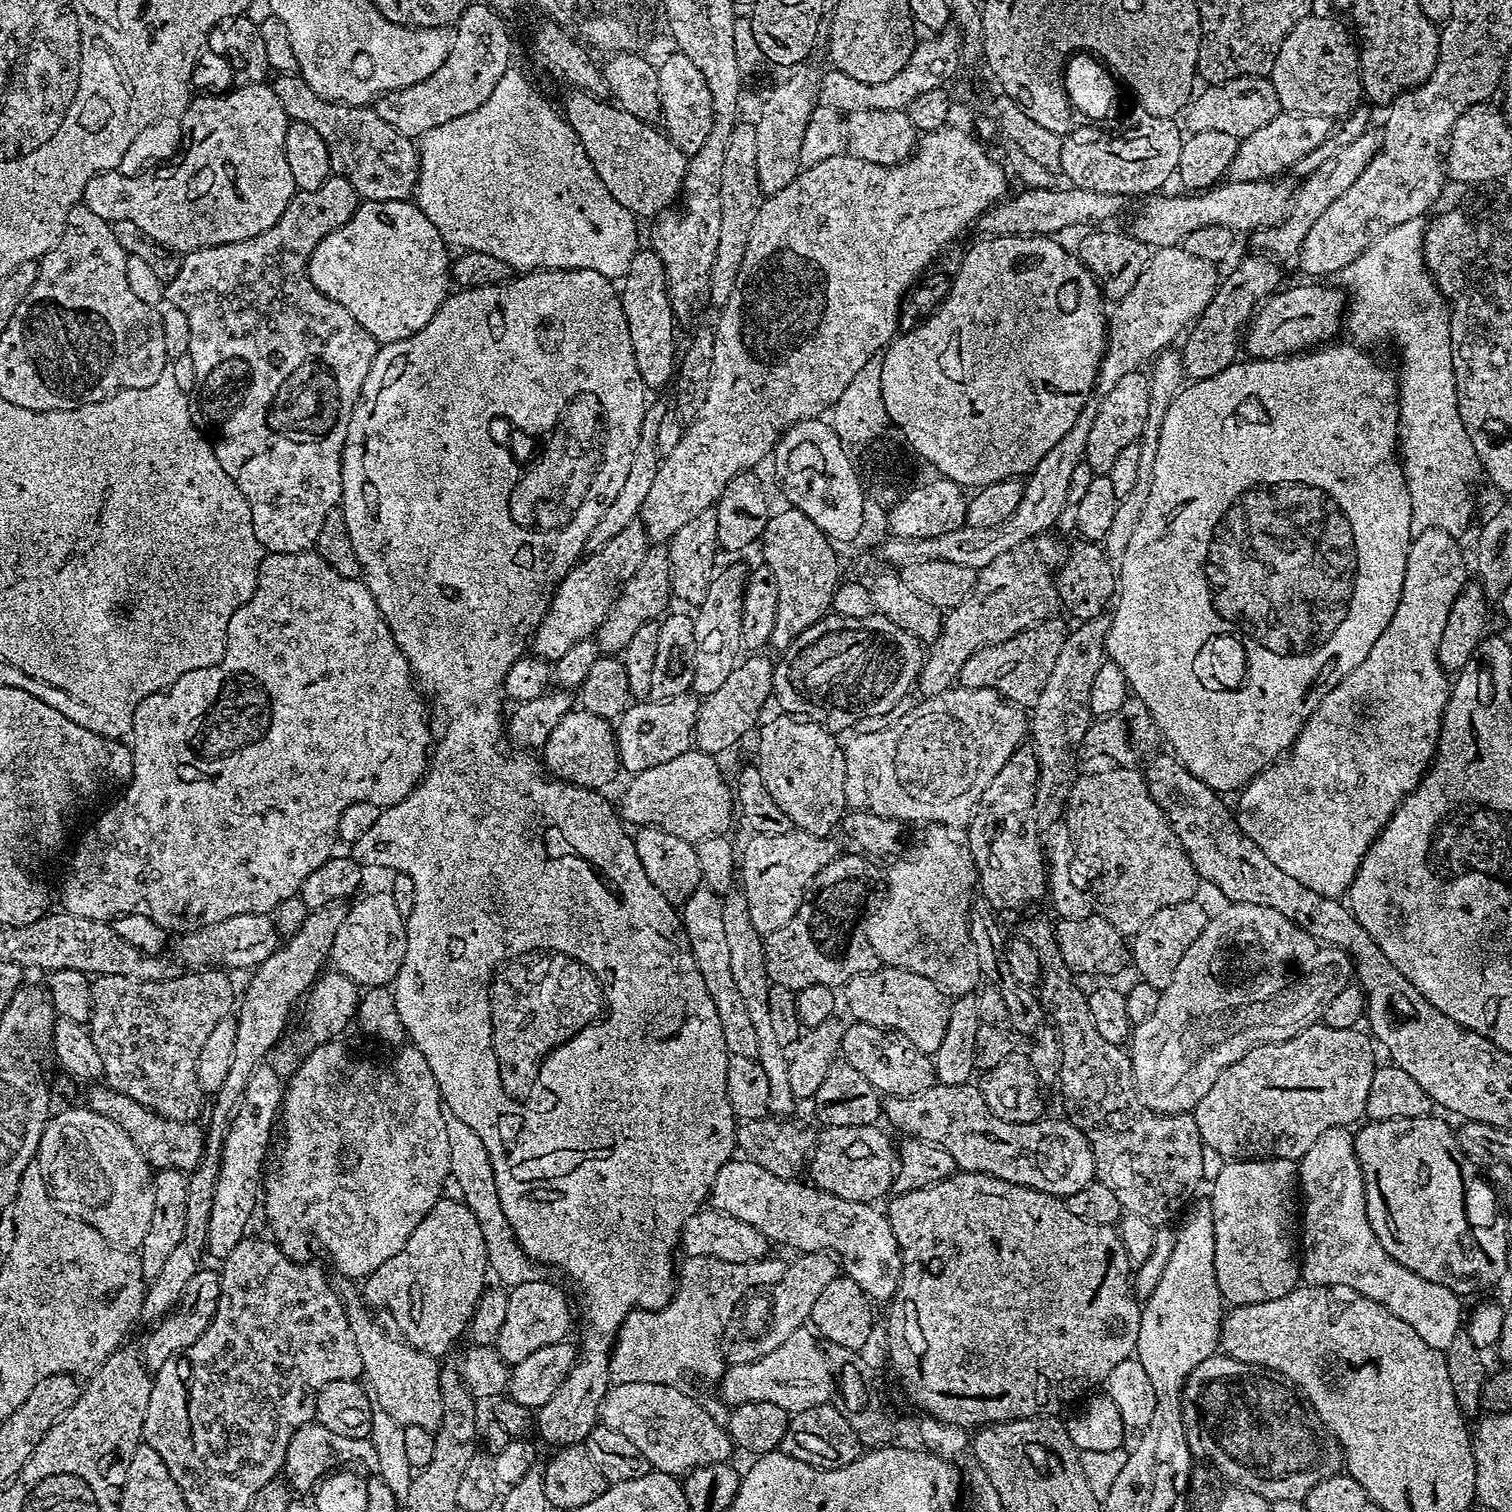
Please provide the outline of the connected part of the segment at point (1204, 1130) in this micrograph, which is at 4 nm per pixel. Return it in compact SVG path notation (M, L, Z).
M1317 1022L1289 1040L1274 1042L1273 1044L1260 1044L1258 1047L1250 1049L1245 1056L1238 1062L1231 1064L1229 1068L1223 1068L1218 1074L1214 1086L1210 1086L1210 1090L1206 1090L1206 1094L1194 1109L1198 1132L1205 1149L1209 1153L1217 1152L1220 1156L1228 1156L1224 1158L1229 1161L1271 1158L1273 1160L1299 1162L1306 1154L1306 1150L1310 1150L1310 1146L1314 1146L1314 1142L1318 1142L1318 1138L1322 1138L1322 1134L1326 1134L1326 1130L1352 1126L1356 1119L1361 1119L1364 1116L1366 1094L1370 1094L1370 1078L1374 1078L1378 1067L1378 1061L1376 1061L1377 1049L1374 1047L1373 1037L1367 1031L1364 1031L1365 1033L1360 1031L1359 1027L1331 1028L1322 1022Z

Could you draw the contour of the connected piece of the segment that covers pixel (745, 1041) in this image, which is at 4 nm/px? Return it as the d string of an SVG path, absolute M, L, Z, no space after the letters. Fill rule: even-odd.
M701 886L682 906L684 933L688 935L694 962L698 962L698 974L714 998L714 1010L718 1010L718 1022L722 1022L722 1038L726 1038L729 1057L745 1056L756 1060L758 1054L758 1030L750 1022L750 1013L734 987L734 973L730 970L730 950L726 943L726 930L722 923L722 900L707 886Z

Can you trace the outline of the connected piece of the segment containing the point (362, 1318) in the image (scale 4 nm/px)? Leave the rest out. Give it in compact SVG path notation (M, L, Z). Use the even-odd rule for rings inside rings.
M349 1303L346 1311L375 1407L387 1419L404 1428L420 1426L428 1432L435 1433L444 1413L440 1393L441 1365L436 1365L439 1363L425 1352L410 1348L399 1339L396 1341L384 1336L383 1330L368 1317L369 1309L363 1303Z

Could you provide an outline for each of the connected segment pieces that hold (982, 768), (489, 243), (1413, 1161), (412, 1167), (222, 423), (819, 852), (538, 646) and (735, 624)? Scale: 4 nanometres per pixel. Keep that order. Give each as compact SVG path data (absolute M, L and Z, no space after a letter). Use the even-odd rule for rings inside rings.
M953 686L945 690L942 694L937 696L929 696L927 698L921 699L919 701L921 704L916 704L913 706L909 712L900 712L897 715L896 721L890 726L886 726L886 730L874 730L874 734L855 734L851 737L852 741L849 744L845 743L843 745L844 750L844 761L846 762L846 798L848 799L847 807L852 810L859 810L861 812L873 812L876 815L891 817L897 821L906 820L924 820L920 822L931 822L933 824L946 824L949 826L964 826L967 825L968 821L971 820L973 812L976 811L976 804L982 798L982 794L986 790L986 786L990 786L990 778L994 778L994 774L998 774L998 770L1002 770L1002 766L1006 766L1006 762L1010 762L1010 758L1014 753L1019 750L1020 747L1025 743L1026 737L1030 732L1030 720L1026 715L1025 709L1023 707L1017 706L1012 703L1011 700L1005 700L1000 693L995 692L993 688L965 688L963 686Z
M509 66L502 74L502 78L498 78L498 86L494 86L494 90L490 90L490 98L486 98L486 102L482 102L482 106L478 106L478 110L470 110L470 114L462 114L462 118L450 118L450 122L442 122L442 126L434 126L434 130L419 137L418 151L420 153L420 169L416 179L414 203L422 210L422 214L426 214L426 218L430 218L430 222L434 222L438 234L442 234L444 243L453 249L490 254L493 258L506 262L521 273L533 270L554 272L594 270L606 279L616 282L628 272L630 262L638 251L638 244L636 244L637 217L626 206L622 206L622 202L618 202L614 198L614 194L610 194L610 190L606 190L602 178L598 178L576 132L568 125L563 115L556 113L555 116L552 113L551 108L544 104L532 89L531 82L516 69L516 66Z
M1433 1114L1430 1116L1423 1116L1422 1118L1398 1118L1397 1120L1378 1120L1375 1122L1365 1123L1365 1128L1355 1133L1354 1139L1356 1141L1356 1157L1360 1163L1360 1169L1364 1175L1364 1189L1366 1190L1366 1212L1370 1218L1370 1226L1374 1230L1374 1234L1378 1238L1378 1242L1386 1250L1388 1254L1396 1261L1398 1261L1402 1266L1406 1266L1408 1270L1414 1274L1418 1274L1422 1278L1426 1278L1430 1282L1434 1282L1438 1286L1446 1286L1450 1291L1455 1292L1457 1296L1461 1298L1467 1298L1467 1296L1472 1296L1475 1292L1484 1292L1487 1288L1492 1288L1500 1279L1504 1276L1504 1271L1508 1268L1508 1228L1504 1224L1500 1224L1500 1212L1502 1213L1501 1205L1498 1203L1498 1192L1495 1187L1485 1177L1482 1175L1481 1169L1477 1167L1471 1156L1460 1147L1460 1142L1457 1133L1452 1132L1452 1128L1444 1120L1439 1120L1439 1115Z
M340 1042L323 1044L314 1051L307 1053L301 1059L297 1069L290 1077L290 1087L285 1093L282 1105L282 1128L284 1124L284 1149L280 1152L280 1169L268 1180L268 1189L262 1192L262 1212L268 1215L268 1224L272 1227L271 1239L277 1248L293 1262L304 1262L308 1256L308 1243L312 1236L324 1247L326 1255L332 1259L332 1264L344 1276L352 1280L363 1281L372 1272L378 1270L388 1259L392 1258L404 1246L414 1233L415 1228L441 1199L440 1191L444 1188L444 1179L450 1176L450 1138L446 1134L446 1112L442 1107L438 1082L426 1066L426 1058L418 1049L404 1046L400 1053L392 1060L388 1068L388 1076L380 1064L363 1064L355 1060Z
M333 174L329 176L326 182L322 182L322 186L318 186L318 190L306 190L305 192L297 191L292 197L292 201L286 206L286 210L282 214L282 218L278 218L278 222L274 222L274 226L270 226L270 230L262 230L262 234L258 234L254 238L246 238L242 242L234 242L233 244L215 244L209 248L194 248L191 249L181 259L180 269L178 274L166 286L166 296L170 299L171 307L180 308L186 318L190 318L190 346L188 347L188 355L194 358L194 370L196 371L196 382L198 385L198 397L200 396L200 408L198 404L198 412L202 417L203 423L216 431L214 435L214 447L216 449L216 457L218 462L222 462L222 470L226 470L226 474L230 474L230 478L238 486L238 490L242 490L242 494L248 497L248 505L252 511L252 521L254 522L254 534L258 538L258 542L268 552L285 552L286 554L294 554L295 552L306 552L315 549L318 533L322 531L322 522L326 522L326 514L330 514L330 510L334 510L341 503L344 491L342 490L342 462L344 461L344 447L346 446L346 434L350 426L350 414L354 414L354 406L360 397L362 386L366 382L366 374L370 374L370 366L376 357L378 341L371 336L366 330L366 326L362 326L362 322L358 322L358 318L354 318L354 314L350 314L350 310L346 310L346 306L342 306L338 301L329 298L322 290L318 290L318 286L314 286L311 274L309 272L309 264L311 262L314 250L324 238L326 238L334 230L338 230L345 222L347 222L357 208L360 207L362 198L354 190L354 186L345 176Z
M793 830L756 834L744 848L738 860L738 876L744 879L742 891L748 900L750 922L762 934L782 930L790 918L803 906L817 876L838 855L832 838L815 836L809 832Z
M637 522L610 538L600 552L587 553L556 585L540 625L530 637L531 651L549 662L555 662L566 654L566 650L570 650L570 646L574 646L574 642L595 637L610 606L614 606L614 598L618 598L622 586L631 578L634 570L642 566L642 558L649 547L648 533L643 523Z
M728 564L713 575L710 586L706 590L706 598L698 605L694 616L694 642L696 643L696 665L692 692L703 698L714 694L726 678L730 678L733 668L738 663L736 651L741 651L740 631L742 630L742 606L744 591L748 585L749 565Z

